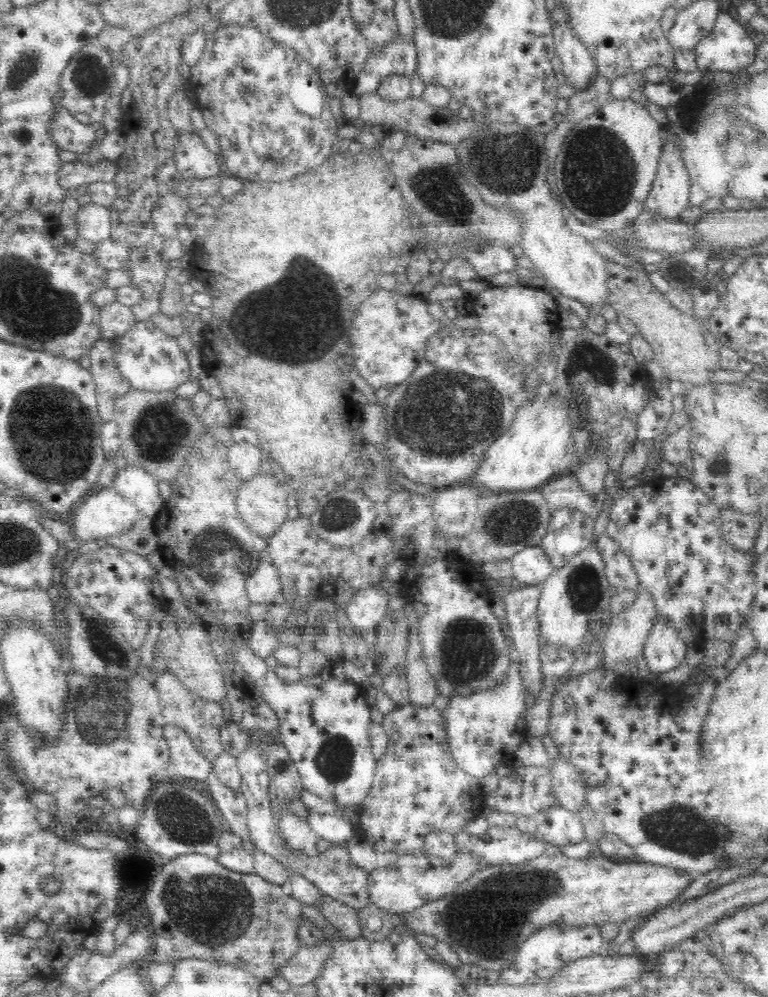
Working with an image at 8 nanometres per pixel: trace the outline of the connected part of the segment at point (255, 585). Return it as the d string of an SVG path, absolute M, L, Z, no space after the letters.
M267 548L262 550L256 568L251 571L250 578L246 579L246 590L251 603L272 602L274 596L282 591L280 573L269 558Z

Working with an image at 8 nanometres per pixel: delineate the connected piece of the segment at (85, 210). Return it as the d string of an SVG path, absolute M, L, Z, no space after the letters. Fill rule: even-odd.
M92 202L79 206L74 221L83 246L110 237L110 211L106 206L98 206Z

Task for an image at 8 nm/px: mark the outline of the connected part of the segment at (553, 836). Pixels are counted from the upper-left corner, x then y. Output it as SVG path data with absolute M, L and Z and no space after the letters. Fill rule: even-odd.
M558 805L535 815L536 838L560 847L578 844L586 840L586 834L576 812L566 811Z

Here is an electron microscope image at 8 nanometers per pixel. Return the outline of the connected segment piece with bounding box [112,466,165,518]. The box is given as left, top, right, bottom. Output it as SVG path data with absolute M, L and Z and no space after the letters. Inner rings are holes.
M126 466L121 470L114 470L113 487L123 496L128 497L146 517L154 518L165 500L159 495L159 482L146 472L137 467Z

